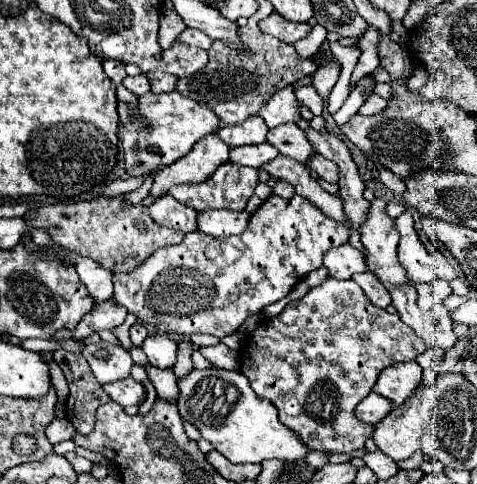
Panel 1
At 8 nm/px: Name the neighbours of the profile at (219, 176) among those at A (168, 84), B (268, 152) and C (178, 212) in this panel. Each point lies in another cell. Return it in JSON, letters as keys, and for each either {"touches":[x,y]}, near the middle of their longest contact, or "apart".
{"A":"apart","B":{"touches":[242,165]},"C":{"touches":[182,202]}}

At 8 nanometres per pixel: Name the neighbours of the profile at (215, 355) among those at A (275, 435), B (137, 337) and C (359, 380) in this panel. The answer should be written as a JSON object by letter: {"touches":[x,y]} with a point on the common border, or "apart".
{"A":{"touches":[225,369]},"B":"apart","C":{"touches":[239,360]}}

